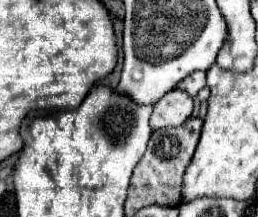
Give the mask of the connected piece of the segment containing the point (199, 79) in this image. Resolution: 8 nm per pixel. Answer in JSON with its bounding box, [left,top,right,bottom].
[178,72,206,98]

